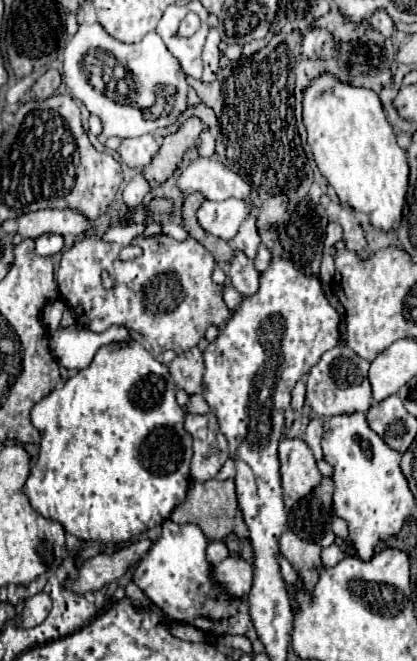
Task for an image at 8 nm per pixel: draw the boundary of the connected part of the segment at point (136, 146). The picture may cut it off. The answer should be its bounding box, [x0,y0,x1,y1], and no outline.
[118,134,158,170]

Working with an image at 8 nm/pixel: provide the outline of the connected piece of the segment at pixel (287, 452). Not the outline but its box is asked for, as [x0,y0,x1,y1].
[280,438,322,508]

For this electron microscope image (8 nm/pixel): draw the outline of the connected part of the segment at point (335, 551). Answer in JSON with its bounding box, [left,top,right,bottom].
[322,542,344,566]

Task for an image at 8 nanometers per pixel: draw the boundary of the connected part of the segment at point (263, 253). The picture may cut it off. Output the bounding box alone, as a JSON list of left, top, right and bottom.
[254,244,272,272]

